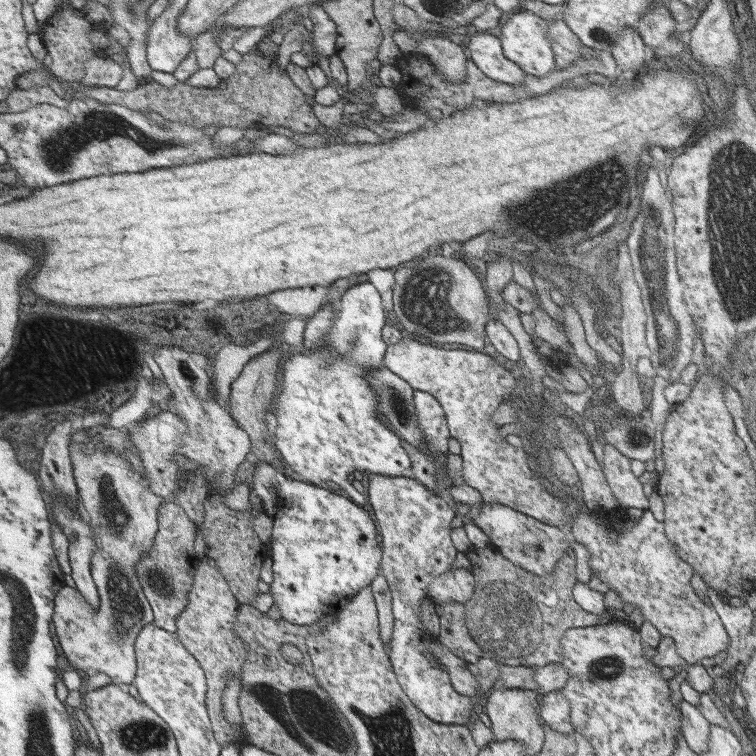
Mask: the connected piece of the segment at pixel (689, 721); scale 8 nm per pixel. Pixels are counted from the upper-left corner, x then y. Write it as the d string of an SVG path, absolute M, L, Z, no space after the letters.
M681 701L679 705L681 710L682 737L685 739L689 750L700 753L706 752L708 748L708 734L710 733L710 722L707 722L698 708Z

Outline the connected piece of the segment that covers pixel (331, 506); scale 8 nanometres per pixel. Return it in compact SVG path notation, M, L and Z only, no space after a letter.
M258 462L253 489L265 504L264 512L273 523L269 537L271 549L268 554L272 562L273 578L269 591L258 593L251 605L264 613L269 606L277 606L281 619L298 625L311 625L319 621L320 617L335 613L361 589L369 587L377 574L379 560L383 560L383 552L379 550L375 540L376 524L373 524L363 508L355 506L343 496L327 492L327 488L323 490L312 483L295 481L265 462Z

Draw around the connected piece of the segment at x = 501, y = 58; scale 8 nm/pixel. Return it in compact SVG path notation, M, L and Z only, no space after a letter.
M489 32L475 33L464 40L468 60L485 75L505 84L521 84L526 73L502 53L500 39Z

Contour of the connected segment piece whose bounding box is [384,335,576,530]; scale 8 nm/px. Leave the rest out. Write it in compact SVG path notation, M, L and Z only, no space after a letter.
M403 335L399 342L387 344L384 368L399 375L413 388L431 394L440 403L448 423L448 430L461 446L463 482L475 488L483 503L511 507L520 514L539 522L566 530L570 514L576 505L570 498L561 502L557 494L545 491L545 481L533 470L533 458L525 453L515 437L501 436L501 425L492 421L492 414L513 390L517 390L515 369L507 371L487 354L463 349L442 349L421 344L415 338Z

